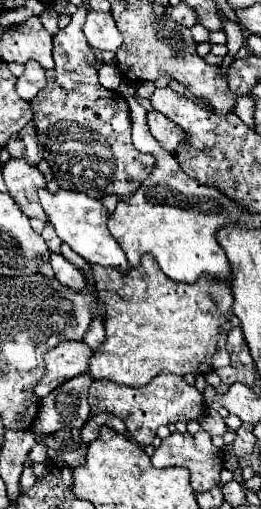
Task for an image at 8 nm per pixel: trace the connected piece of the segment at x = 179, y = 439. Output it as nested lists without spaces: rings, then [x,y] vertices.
[[[201,430],[195,436],[191,434],[181,434],[181,432],[171,432],[161,446],[155,450],[151,464],[155,468],[167,468],[167,466],[185,466],[191,472],[191,486],[195,492],[207,492],[213,486],[219,484],[219,472],[223,468],[223,458],[221,458],[221,450],[213,446],[211,436]]]

